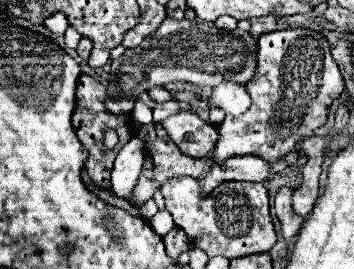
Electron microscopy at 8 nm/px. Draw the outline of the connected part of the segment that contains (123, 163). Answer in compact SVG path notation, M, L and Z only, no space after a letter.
M131 136L131 140L119 150L111 170L111 188L117 196L125 200L131 196L131 190L141 174L143 158L145 158L143 140L139 136Z

